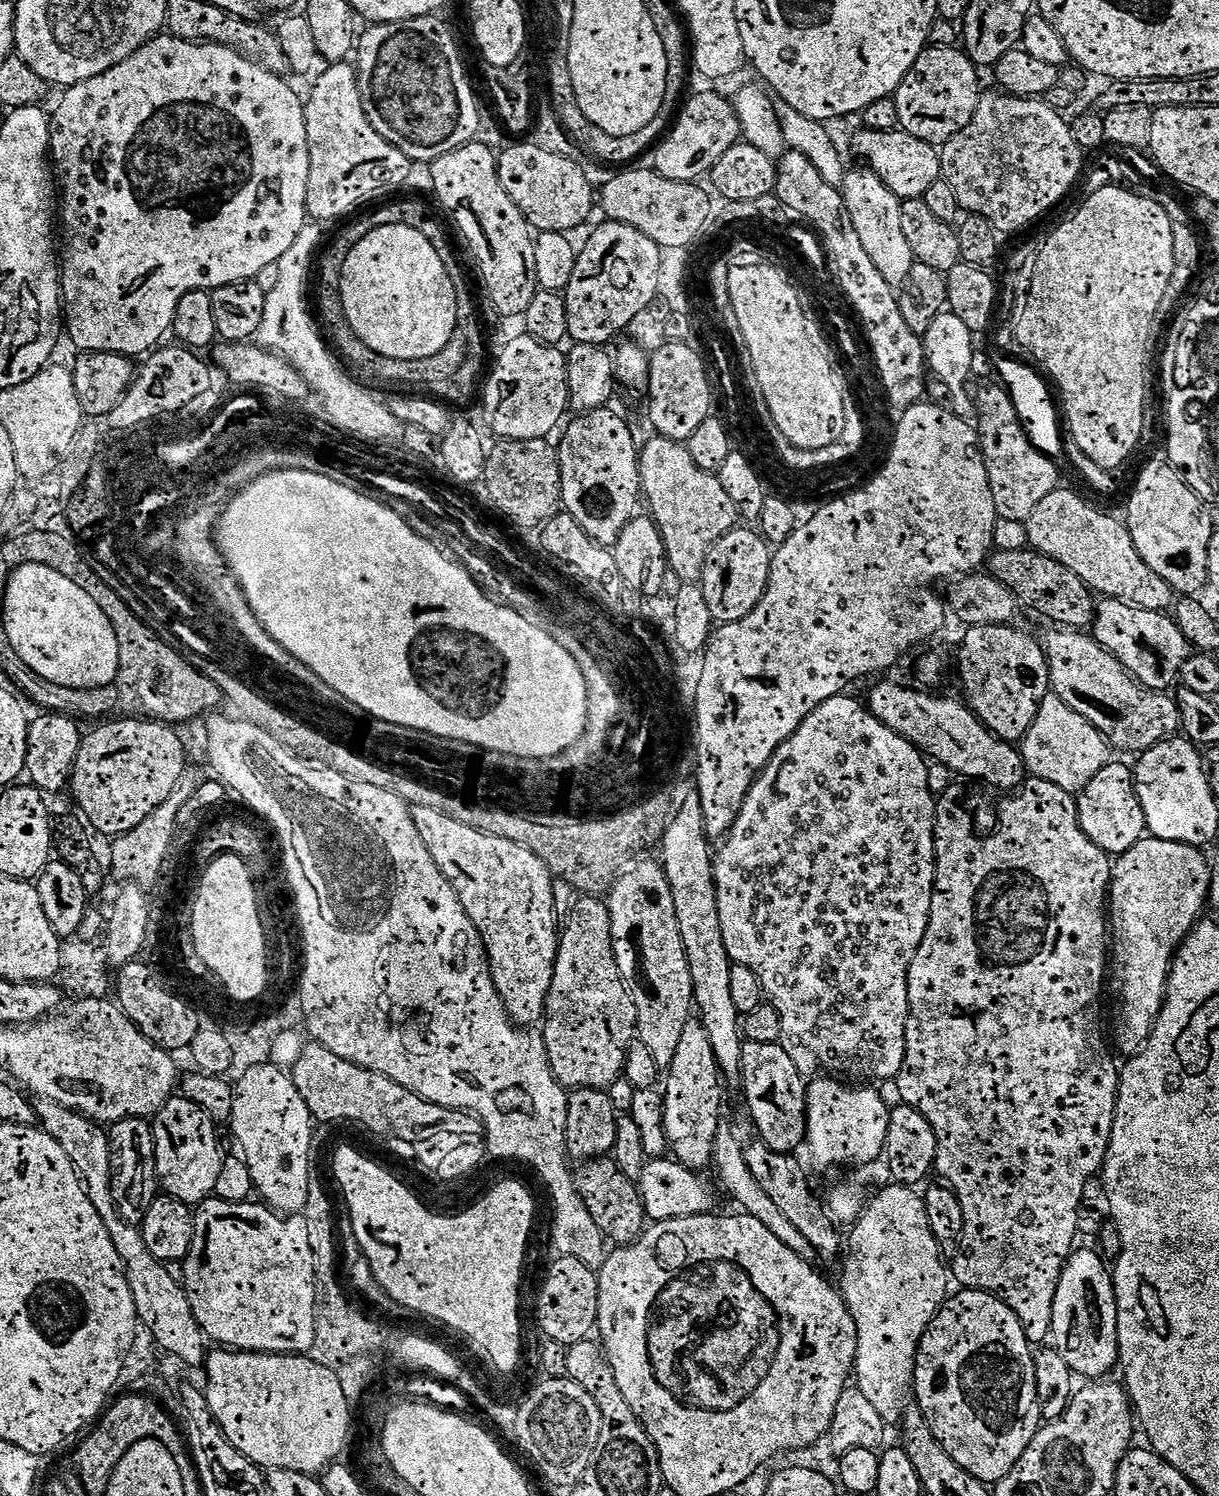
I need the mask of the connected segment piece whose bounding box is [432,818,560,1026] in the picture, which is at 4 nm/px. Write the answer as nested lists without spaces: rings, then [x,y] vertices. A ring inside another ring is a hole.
[[[447,818],[441,819],[441,821],[441,824],[436,824],[432,828],[432,834],[436,838],[436,840],[433,838],[432,844],[439,865],[447,875],[452,876],[453,883],[456,885],[456,891],[459,893],[460,900],[463,902],[464,909],[467,910],[468,915],[470,915],[471,912],[474,912],[476,916],[488,916],[488,924],[500,924],[500,930],[502,930],[500,946],[502,946],[502,954],[504,954],[504,974],[502,974],[502,984],[498,985],[496,989],[499,990],[500,997],[503,999],[509,1017],[514,1019],[517,1025],[532,1026],[528,1024],[534,1024],[541,1018],[546,1008],[548,998],[552,992],[552,988],[554,986],[554,992],[558,980],[556,966],[560,954],[560,932],[558,930],[558,902],[556,900],[556,886],[554,884],[554,882],[556,883],[555,873],[548,864],[544,863],[542,858],[538,858],[533,851],[530,851],[528,847],[524,847],[520,843],[512,842],[510,839],[506,838],[498,838],[497,835],[488,835],[482,830],[460,824],[458,821]]]

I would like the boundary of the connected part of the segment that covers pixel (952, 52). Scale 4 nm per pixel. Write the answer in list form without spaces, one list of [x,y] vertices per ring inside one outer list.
[[[928,46],[896,87],[896,120],[900,123],[897,125],[916,140],[931,142],[936,146],[943,145],[955,132],[961,132],[972,121],[972,115],[980,105],[982,91],[980,92],[980,82],[976,78],[977,65],[973,64],[959,47],[956,48]]]

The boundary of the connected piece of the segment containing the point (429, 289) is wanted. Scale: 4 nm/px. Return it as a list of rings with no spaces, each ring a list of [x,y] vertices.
[[[382,225],[368,230],[345,254],[344,265],[326,265],[324,280],[332,288],[340,284],[340,308],[352,327],[351,335],[370,351],[386,358],[430,359],[450,343],[458,322],[458,284],[444,263],[430,236],[404,225]]]

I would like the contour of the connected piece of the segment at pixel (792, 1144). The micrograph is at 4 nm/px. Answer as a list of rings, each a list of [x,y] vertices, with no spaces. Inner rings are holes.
[[[754,1044],[750,1056],[755,1060],[756,1072],[754,1080],[748,1086],[748,1104],[752,1110],[755,1131],[759,1139],[776,1153],[791,1155],[797,1153],[801,1145],[804,1146],[808,1136],[808,1085],[803,1069],[795,1062],[789,1047],[776,1044]]]

